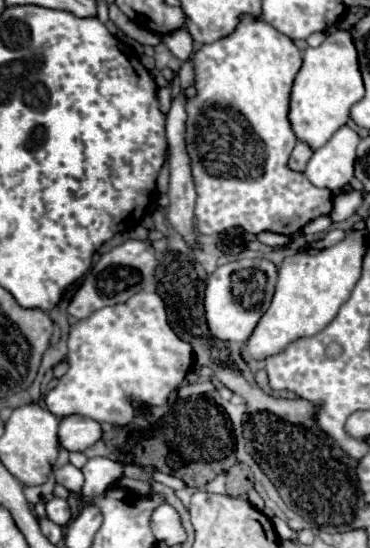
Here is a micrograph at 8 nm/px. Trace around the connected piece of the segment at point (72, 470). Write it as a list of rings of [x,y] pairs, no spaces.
[[[65,464],[61,468],[55,470],[55,480],[57,484],[65,486],[67,490],[79,494],[81,492],[81,486],[83,486],[83,474],[79,468],[75,468],[73,464]]]

